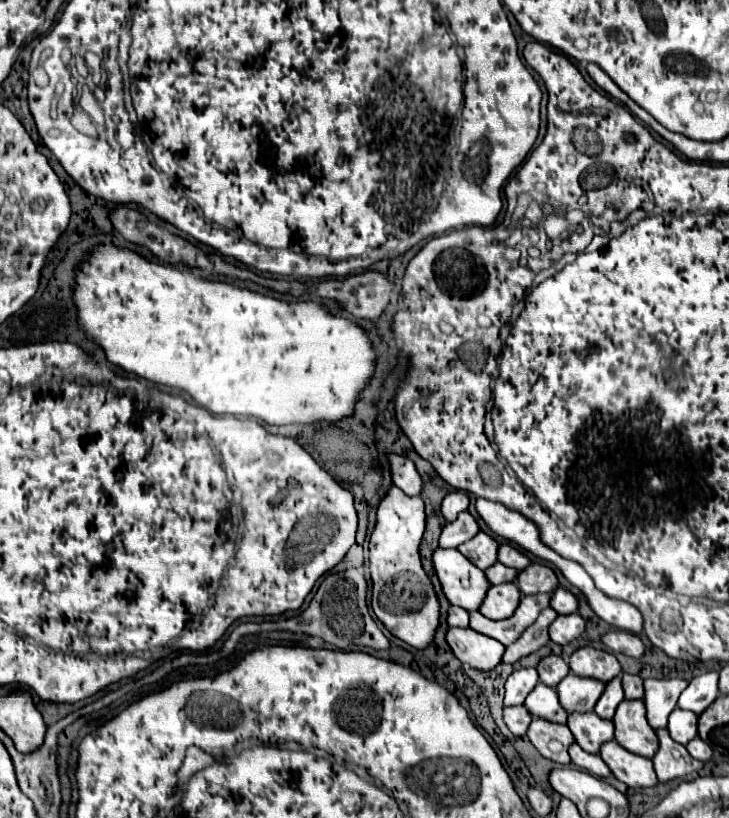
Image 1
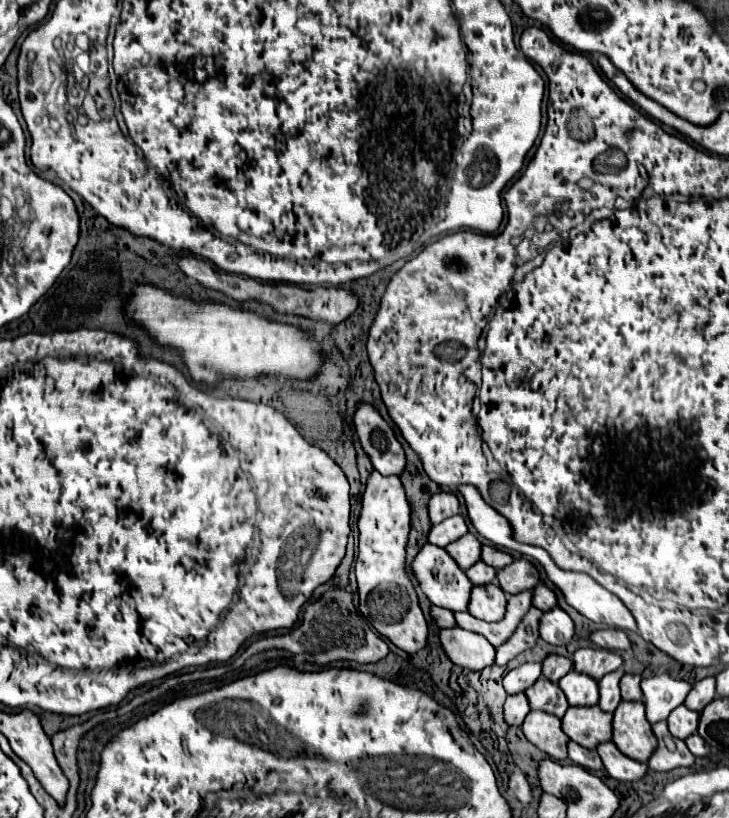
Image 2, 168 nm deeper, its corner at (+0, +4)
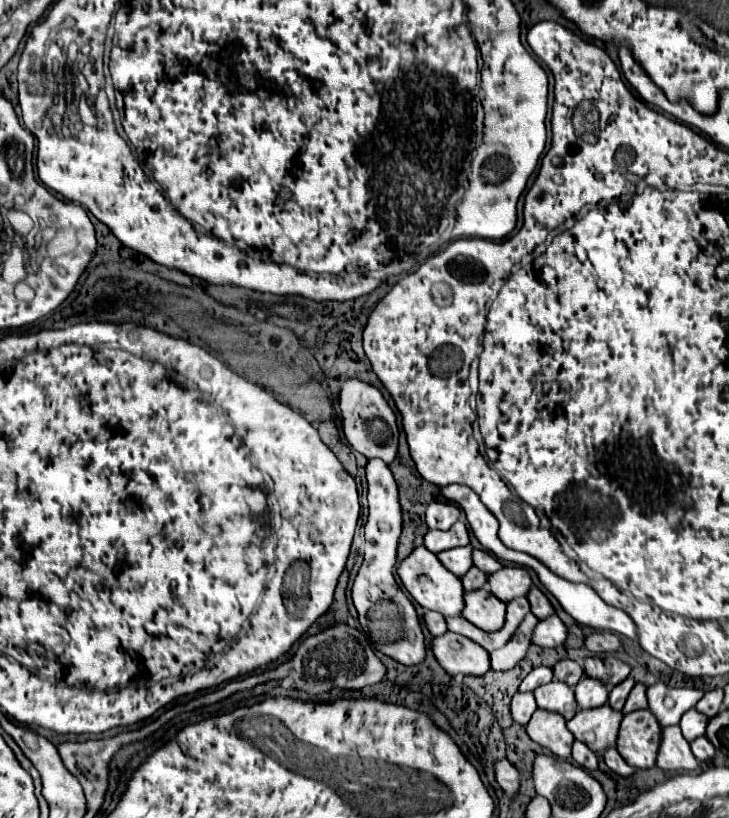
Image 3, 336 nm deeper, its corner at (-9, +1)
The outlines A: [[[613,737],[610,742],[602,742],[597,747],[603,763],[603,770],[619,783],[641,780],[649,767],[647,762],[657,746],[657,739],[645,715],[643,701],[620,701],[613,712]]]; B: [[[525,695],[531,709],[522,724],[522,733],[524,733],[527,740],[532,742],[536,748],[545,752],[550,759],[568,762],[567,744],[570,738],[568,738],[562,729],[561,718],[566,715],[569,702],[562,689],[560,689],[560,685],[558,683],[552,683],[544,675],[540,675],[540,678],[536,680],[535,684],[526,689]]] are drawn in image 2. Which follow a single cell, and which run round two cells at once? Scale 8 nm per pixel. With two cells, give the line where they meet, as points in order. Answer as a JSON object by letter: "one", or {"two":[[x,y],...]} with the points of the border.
{"A":{"two":[[610,741],[628,757],[646,763]]},"B":{"two":[[531,709],[553,713],[560,719]]}}

